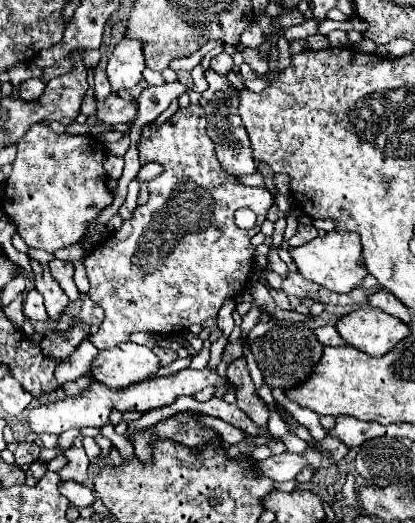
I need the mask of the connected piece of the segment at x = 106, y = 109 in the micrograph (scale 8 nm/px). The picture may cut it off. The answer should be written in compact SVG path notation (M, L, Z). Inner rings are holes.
M108 95L106 101L96 101L96 117L104 123L128 123L136 119L138 103L122 99L120 95Z

